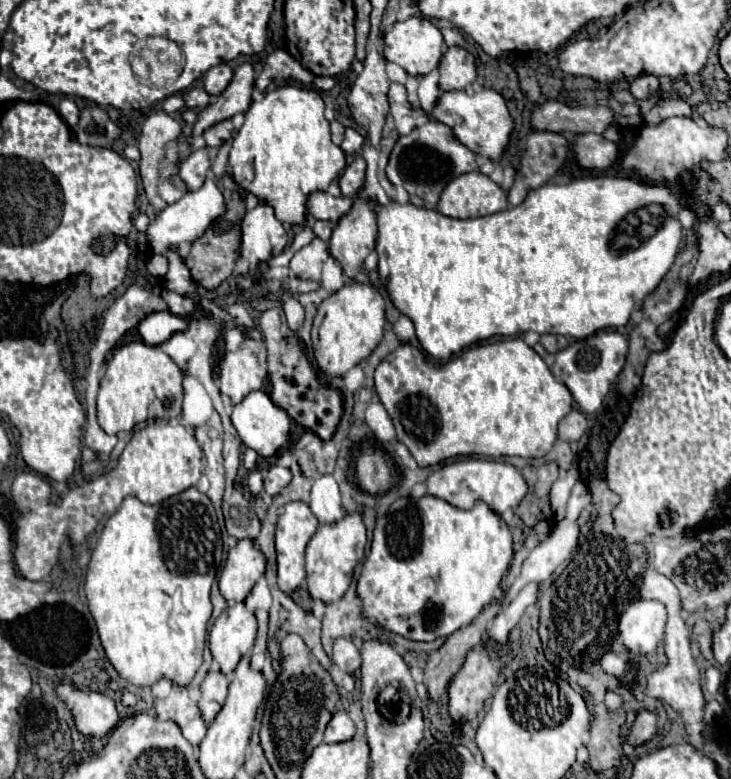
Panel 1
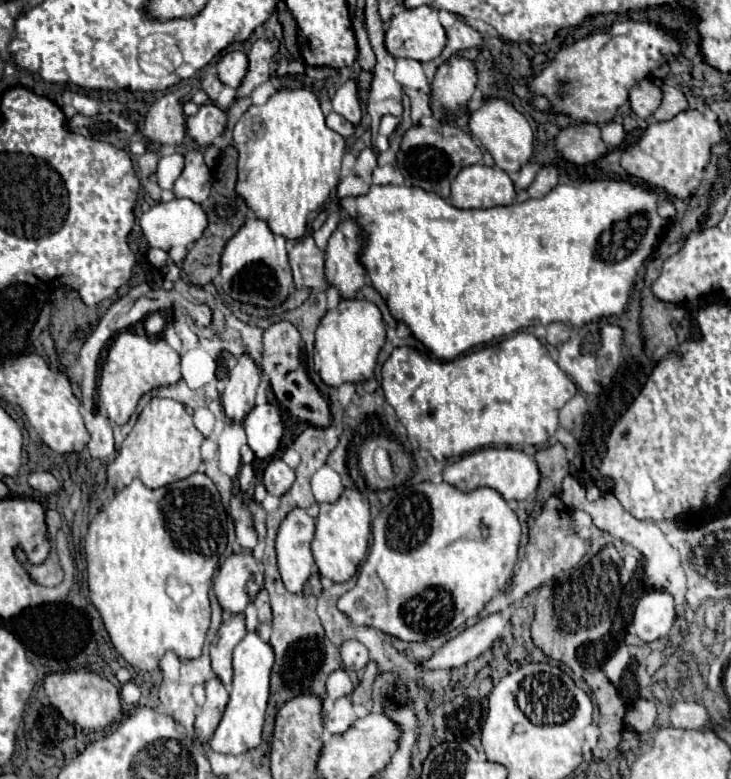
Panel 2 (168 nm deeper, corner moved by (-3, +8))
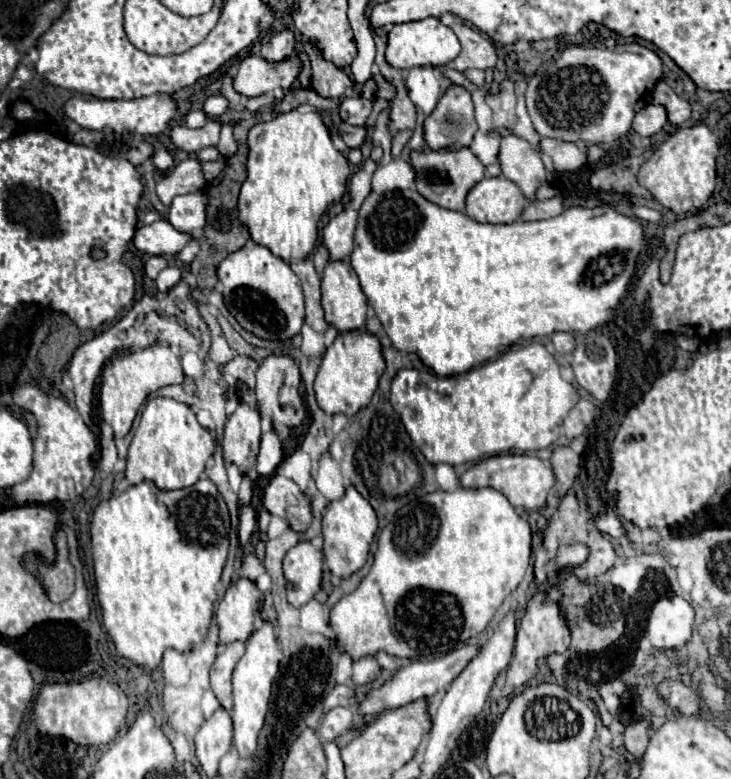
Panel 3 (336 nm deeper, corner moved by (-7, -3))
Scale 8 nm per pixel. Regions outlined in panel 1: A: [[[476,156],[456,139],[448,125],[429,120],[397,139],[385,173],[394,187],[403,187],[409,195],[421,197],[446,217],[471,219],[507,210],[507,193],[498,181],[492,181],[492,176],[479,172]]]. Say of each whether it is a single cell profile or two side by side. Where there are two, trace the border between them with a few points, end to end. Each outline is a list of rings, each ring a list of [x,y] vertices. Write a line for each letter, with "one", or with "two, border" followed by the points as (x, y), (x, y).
A: two, border (477, 169), (458, 174), (441, 191), (434, 207)

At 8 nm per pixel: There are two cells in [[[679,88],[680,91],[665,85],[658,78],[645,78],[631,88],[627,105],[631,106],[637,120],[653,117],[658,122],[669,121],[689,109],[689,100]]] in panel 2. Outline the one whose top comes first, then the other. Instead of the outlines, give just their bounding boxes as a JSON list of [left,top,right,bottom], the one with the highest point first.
[[628,77,662,120],[652,78,689,122]]

